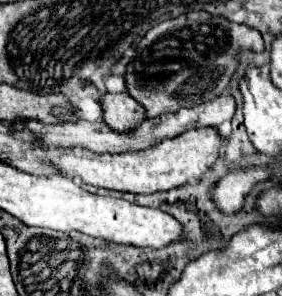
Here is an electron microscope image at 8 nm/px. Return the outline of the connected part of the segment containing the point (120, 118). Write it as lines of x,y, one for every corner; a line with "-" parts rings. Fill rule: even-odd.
107,93
107,97
101,97
101,107
105,123
117,133
129,133
147,119
143,105
127,93

